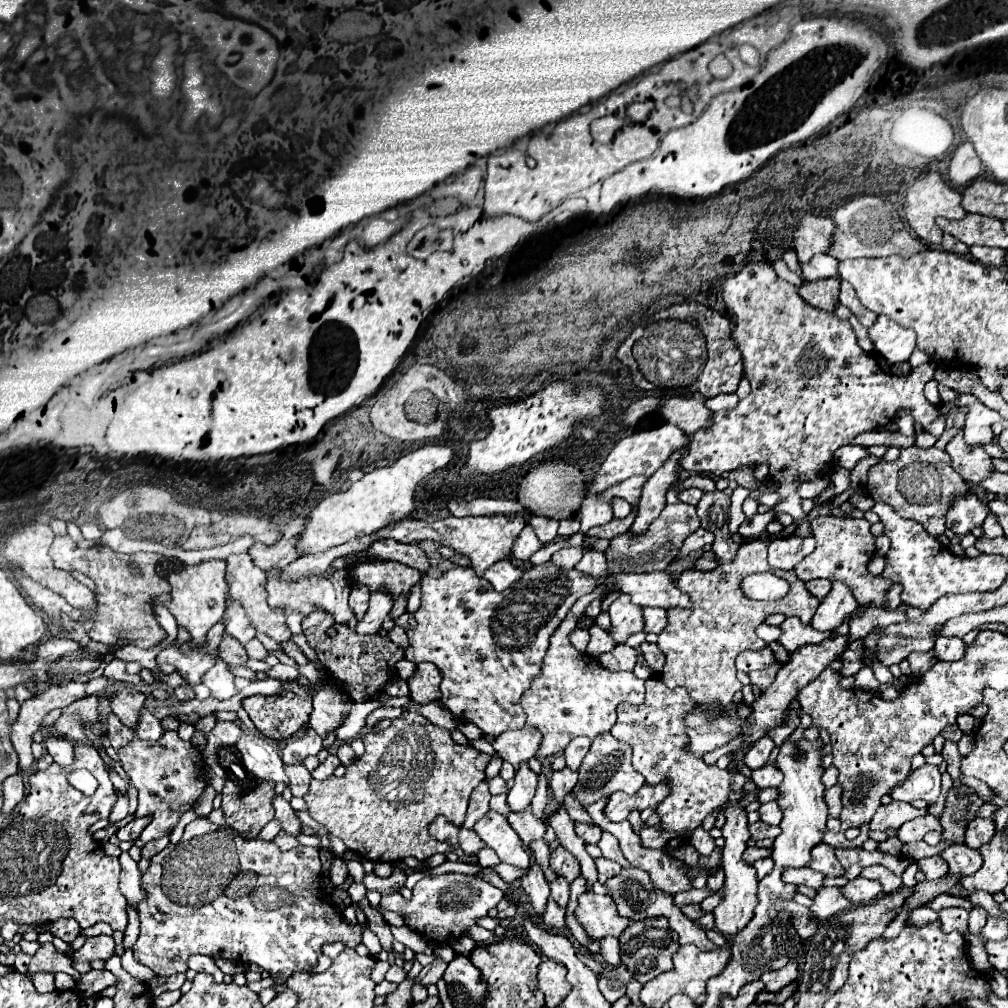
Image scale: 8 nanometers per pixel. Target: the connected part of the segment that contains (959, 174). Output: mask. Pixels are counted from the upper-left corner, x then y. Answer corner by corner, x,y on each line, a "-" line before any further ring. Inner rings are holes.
964,142
962,146
958,146
954,150
954,156
952,156
950,168
948,168
948,178
950,178
952,186
966,188
980,176
982,176
982,162
976,156
972,144

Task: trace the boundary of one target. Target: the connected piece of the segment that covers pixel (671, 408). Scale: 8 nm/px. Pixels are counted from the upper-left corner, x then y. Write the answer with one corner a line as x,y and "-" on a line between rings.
672,396
662,402
660,410
664,420
684,430
688,436
696,434
702,428
710,428
712,410
704,404
704,398
686,400
684,396

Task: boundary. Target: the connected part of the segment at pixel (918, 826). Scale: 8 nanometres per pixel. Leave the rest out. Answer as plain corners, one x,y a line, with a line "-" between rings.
931,814
922,817
922,819
904,823
898,830
898,839
903,843
914,843
923,840
931,830
942,832
943,828
940,826
939,820

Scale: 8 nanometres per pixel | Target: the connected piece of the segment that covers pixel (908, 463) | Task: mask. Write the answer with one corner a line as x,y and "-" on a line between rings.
910,446
900,452
894,462
878,462
868,470
870,484
866,486
874,500
890,504
902,518
916,520
932,536
940,536
946,530
944,516
952,506
952,500
968,494
964,478
952,468
952,460
938,448
920,450

